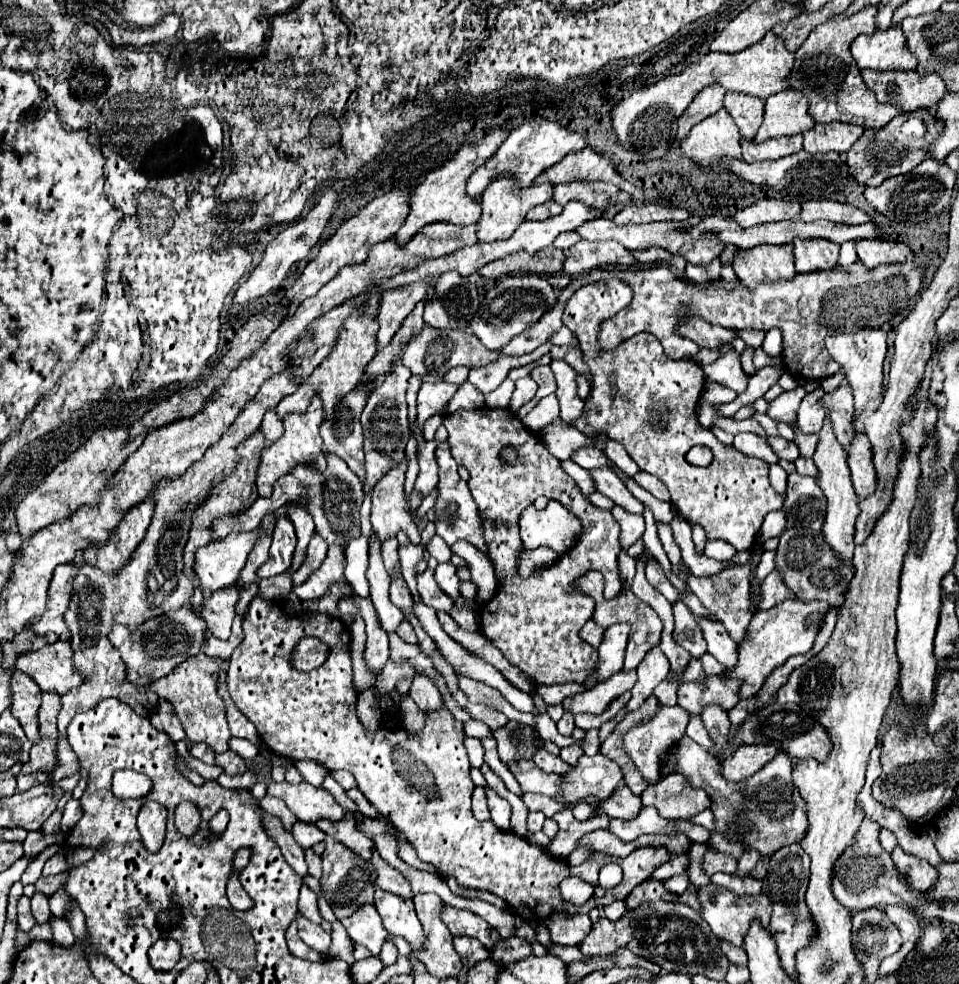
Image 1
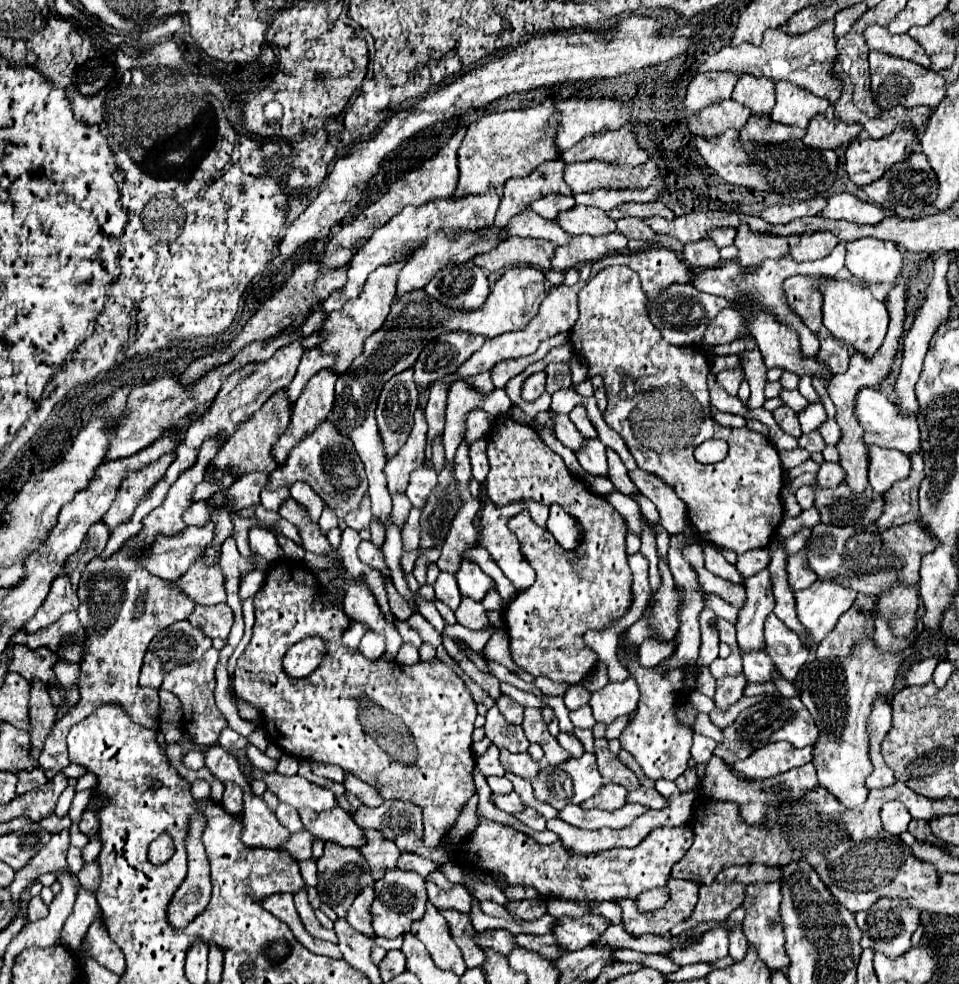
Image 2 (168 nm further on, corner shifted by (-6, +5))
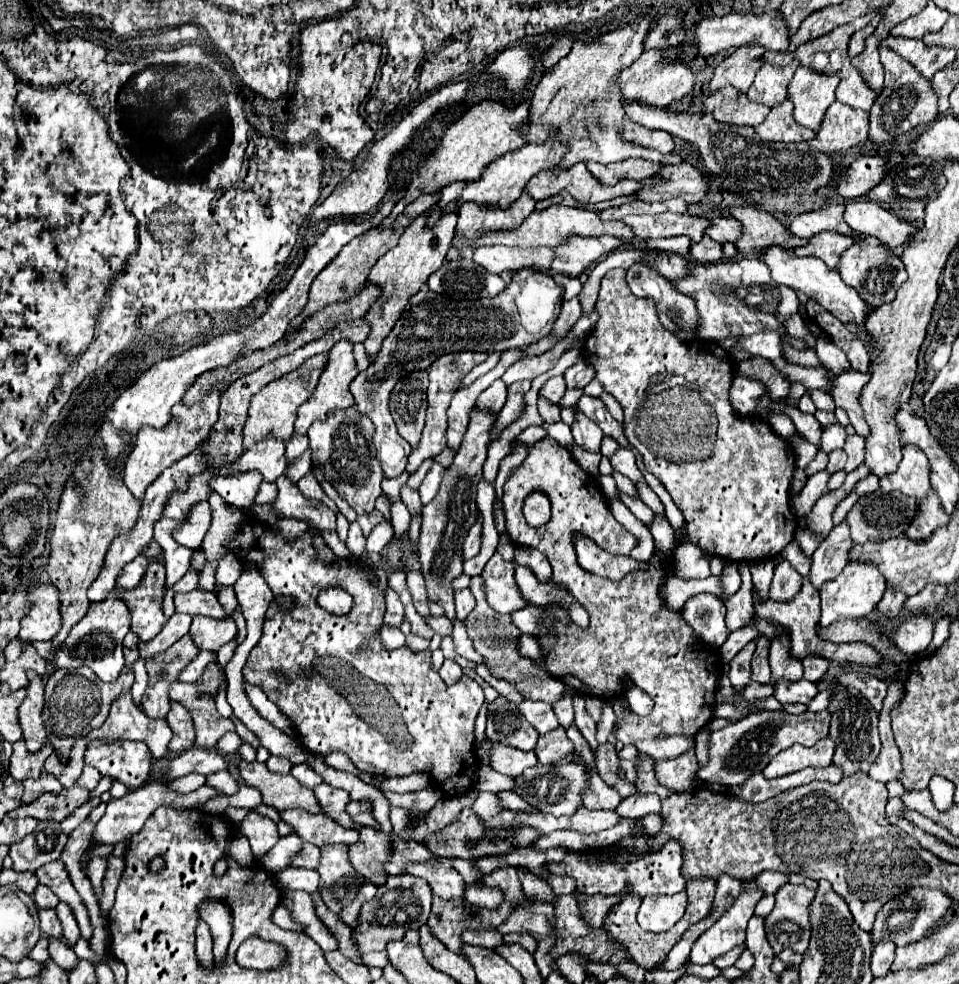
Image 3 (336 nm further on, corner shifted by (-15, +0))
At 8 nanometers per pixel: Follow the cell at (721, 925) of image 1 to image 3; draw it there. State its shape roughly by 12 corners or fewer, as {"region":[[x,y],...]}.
{"region":[[786,883],[764,919],[774,955],[804,953],[814,891]]}

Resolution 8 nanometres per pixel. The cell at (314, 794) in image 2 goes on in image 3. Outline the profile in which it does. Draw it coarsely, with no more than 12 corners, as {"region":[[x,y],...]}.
{"region":[[242,761],[246,785],[262,791],[264,805],[278,811],[322,813],[314,791],[290,773]]}

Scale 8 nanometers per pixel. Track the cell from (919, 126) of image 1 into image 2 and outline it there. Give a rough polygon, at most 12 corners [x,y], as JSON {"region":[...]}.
{"region":[[915,132],[855,138],[845,170],[867,186],[911,154]]}

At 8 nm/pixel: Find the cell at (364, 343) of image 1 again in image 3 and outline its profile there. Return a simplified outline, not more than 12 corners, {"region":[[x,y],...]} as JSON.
{"region":[[456,209],[432,229],[424,215],[376,261],[368,281],[380,297],[362,317],[368,355],[408,299],[444,263]]}

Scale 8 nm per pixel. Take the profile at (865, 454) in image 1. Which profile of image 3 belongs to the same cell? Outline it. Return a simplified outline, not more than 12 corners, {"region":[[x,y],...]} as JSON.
{"region":[[916,447],[902,449],[880,491],[924,497],[930,489],[928,459]]}

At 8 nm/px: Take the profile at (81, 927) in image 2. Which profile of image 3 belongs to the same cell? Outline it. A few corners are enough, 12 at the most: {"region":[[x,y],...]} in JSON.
{"region":[[84,937],[76,941],[74,953],[78,959],[100,963],[104,957],[90,949]]}

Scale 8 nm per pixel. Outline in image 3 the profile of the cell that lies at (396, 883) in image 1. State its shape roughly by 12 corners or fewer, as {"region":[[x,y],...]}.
{"region":[[362,827],[352,865],[374,885],[388,877],[392,835]]}

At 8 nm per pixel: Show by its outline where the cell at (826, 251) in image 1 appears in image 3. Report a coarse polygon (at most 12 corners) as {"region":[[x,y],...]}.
{"region":[[818,233],[798,255],[818,257],[836,269],[840,255],[856,243],[852,237]]}

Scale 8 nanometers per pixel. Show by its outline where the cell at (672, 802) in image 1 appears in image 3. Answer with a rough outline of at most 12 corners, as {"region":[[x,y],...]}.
{"region":[[652,793],[622,799],[616,813],[644,817],[660,813],[660,799]]}

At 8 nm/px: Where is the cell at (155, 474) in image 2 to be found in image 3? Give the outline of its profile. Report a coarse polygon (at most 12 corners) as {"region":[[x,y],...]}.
{"region":[[220,397],[176,403],[164,429],[140,431],[124,485],[146,487],[218,421]]}

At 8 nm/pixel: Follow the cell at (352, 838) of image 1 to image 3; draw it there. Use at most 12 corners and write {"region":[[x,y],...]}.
{"region":[[304,809],[282,813],[294,833],[324,847],[352,845],[356,829],[344,829],[324,813]]}

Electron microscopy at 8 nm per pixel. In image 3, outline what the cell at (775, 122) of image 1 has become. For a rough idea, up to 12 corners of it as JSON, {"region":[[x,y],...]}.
{"region":[[798,67],[788,87],[794,121],[818,131],[840,77]]}

